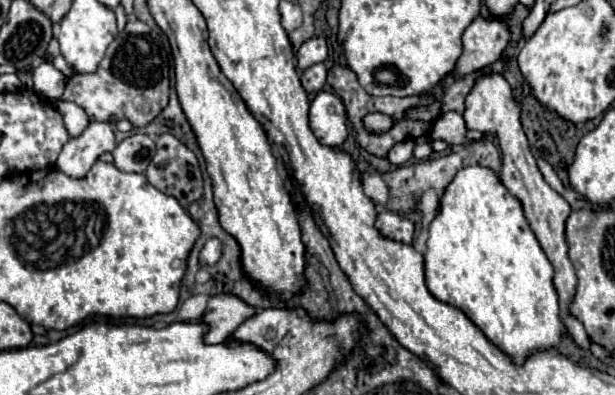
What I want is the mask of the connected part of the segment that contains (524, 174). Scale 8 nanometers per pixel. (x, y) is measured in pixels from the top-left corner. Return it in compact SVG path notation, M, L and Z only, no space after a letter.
M484 75L476 81L474 89L470 91L470 95L466 97L466 111L464 111L464 119L466 125L470 129L476 131L492 131L502 147L502 171L500 171L500 181L504 183L504 187L522 203L524 209L524 217L528 219L540 247L544 249L546 257L550 259L550 263L554 265L554 287L558 291L560 297L560 315L562 321L568 329L568 335L576 341L576 345L588 349L590 341L588 335L584 333L584 327L580 325L580 321L576 321L574 317L570 317L568 313L568 301L572 301L572 293L576 291L576 273L572 269L572 263L568 261L568 245L566 245L566 237L564 237L564 223L570 215L570 205L566 203L566 199L562 199L542 177L538 165L536 165L536 157L530 153L526 135L522 131L520 125L520 109L512 97L512 89L506 83L506 79L502 75Z

